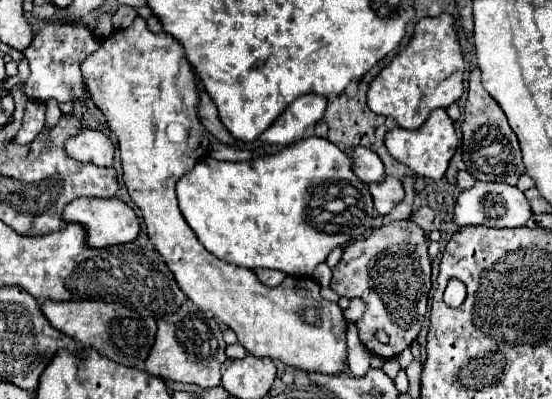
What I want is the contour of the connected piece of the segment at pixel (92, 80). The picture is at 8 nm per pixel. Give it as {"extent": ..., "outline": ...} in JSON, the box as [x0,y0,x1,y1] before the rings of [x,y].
{"extent":[82,17,348,373],"outline":[[[136,17],[134,23],[126,29],[118,29],[114,31],[110,37],[104,39],[104,45],[100,47],[98,53],[90,55],[84,63],[82,63],[82,75],[84,75],[84,83],[88,87],[88,91],[92,93],[92,101],[94,105],[104,113],[106,121],[108,121],[108,127],[110,131],[116,135],[118,139],[118,149],[120,149],[120,159],[122,159],[122,169],[124,169],[124,183],[128,187],[128,193],[132,197],[132,201],[140,207],[140,211],[144,213],[144,223],[146,223],[146,233],[148,233],[148,239],[154,243],[156,251],[164,257],[164,263],[170,267],[170,271],[174,273],[174,279],[178,283],[178,287],[186,293],[186,297],[198,305],[198,309],[202,311],[210,311],[214,313],[214,317],[218,321],[222,321],[226,327],[230,327],[236,335],[238,335],[238,341],[246,347],[248,353],[254,353],[258,357],[270,357],[270,359],[280,359],[284,365],[292,365],[292,367],[298,367],[298,369],[312,369],[312,371],[322,371],[322,373],[344,373],[348,369],[346,365],[346,331],[344,331],[344,319],[342,319],[342,309],[336,305],[336,303],[330,303],[326,299],[322,299],[320,295],[320,285],[312,279],[312,277],[286,277],[278,287],[266,287],[264,283],[258,281],[258,277],[254,275],[252,269],[246,269],[246,267],[236,267],[228,261],[222,261],[218,259],[216,255],[212,255],[210,251],[206,251],[206,247],[202,247],[202,243],[198,241],[198,237],[194,235],[194,231],[188,227],[186,219],[182,217],[180,209],[178,209],[178,201],[176,201],[176,191],[174,191],[174,183],[176,179],[182,177],[182,173],[190,171],[190,167],[194,167],[194,163],[204,157],[208,153],[208,147],[210,147],[210,139],[208,139],[208,133],[204,129],[204,125],[200,123],[198,115],[196,115],[196,103],[198,103],[198,77],[196,73],[192,71],[190,63],[186,61],[186,55],[184,55],[184,49],[182,45],[172,39],[170,35],[166,33],[150,33],[148,27],[146,27],[146,21]]]}

